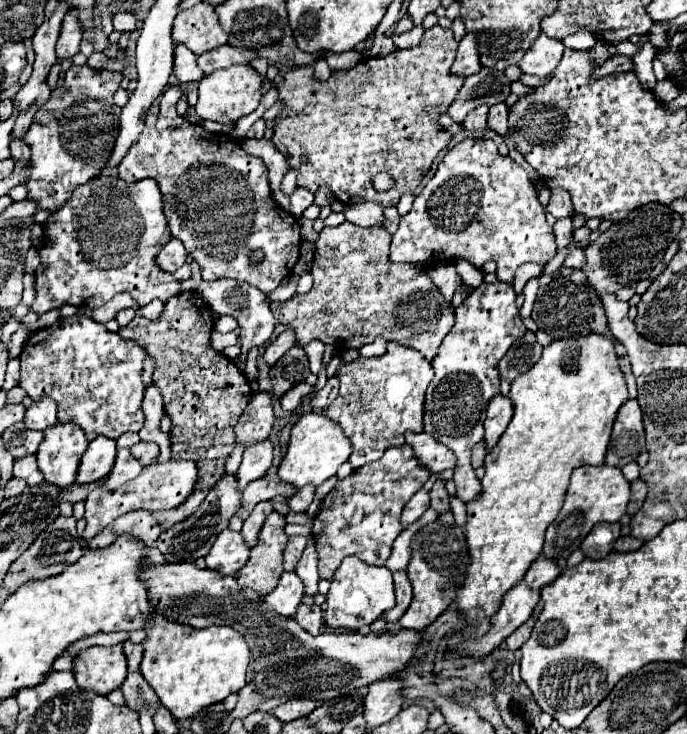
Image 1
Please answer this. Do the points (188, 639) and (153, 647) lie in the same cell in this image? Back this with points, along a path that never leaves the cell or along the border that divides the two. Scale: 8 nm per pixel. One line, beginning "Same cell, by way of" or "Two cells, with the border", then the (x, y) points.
Same cell, by way of (174, 655)

